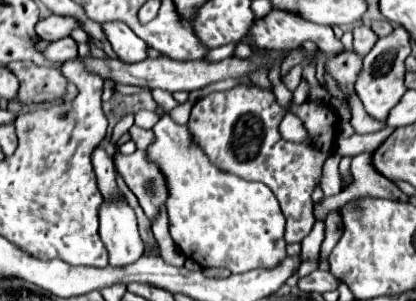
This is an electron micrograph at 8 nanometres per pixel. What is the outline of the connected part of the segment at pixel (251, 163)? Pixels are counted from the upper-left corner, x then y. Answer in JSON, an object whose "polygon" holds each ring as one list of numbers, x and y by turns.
{"polygon":[[238,84,226,92,212,92,198,100,190,114,190,132,208,158,224,172,236,174,244,180,264,182,280,202,286,216,284,238,288,244,302,242,314,226,312,192,322,178,322,166,330,154,334,154,334,142,340,134,340,118,330,104,290,104,290,112,296,114,308,132,304,142,288,142,280,136,278,124,288,110,282,108,272,88]]}

